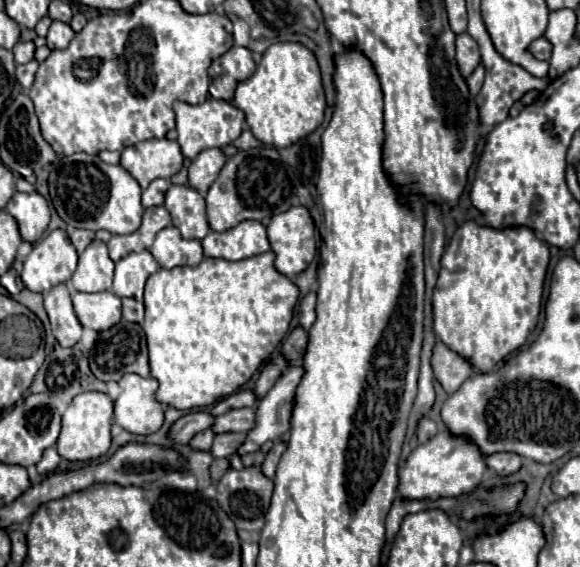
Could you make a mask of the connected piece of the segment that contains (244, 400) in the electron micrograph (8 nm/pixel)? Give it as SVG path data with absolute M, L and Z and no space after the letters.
M242 389L234 395L228 395L228 399L222 399L220 403L216 403L212 407L212 415L224 415L236 407L256 407L258 403L260 403L260 397L256 395L254 389Z

